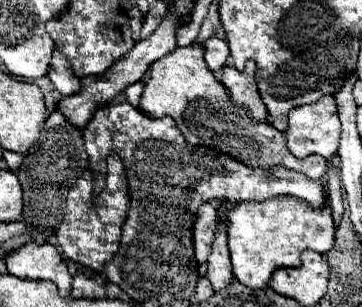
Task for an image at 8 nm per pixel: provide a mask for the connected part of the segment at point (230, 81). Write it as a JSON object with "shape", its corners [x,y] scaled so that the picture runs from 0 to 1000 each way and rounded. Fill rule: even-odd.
{"shape":[[[682,199],[671,231],[649,225],[644,212],[622,212],[610,225],[610,270],[633,296],[633,316],[649,342],[688,355],[704,394],[738,394],[738,355],[704,277],[704,225],[710,218],[699,199]]]}

